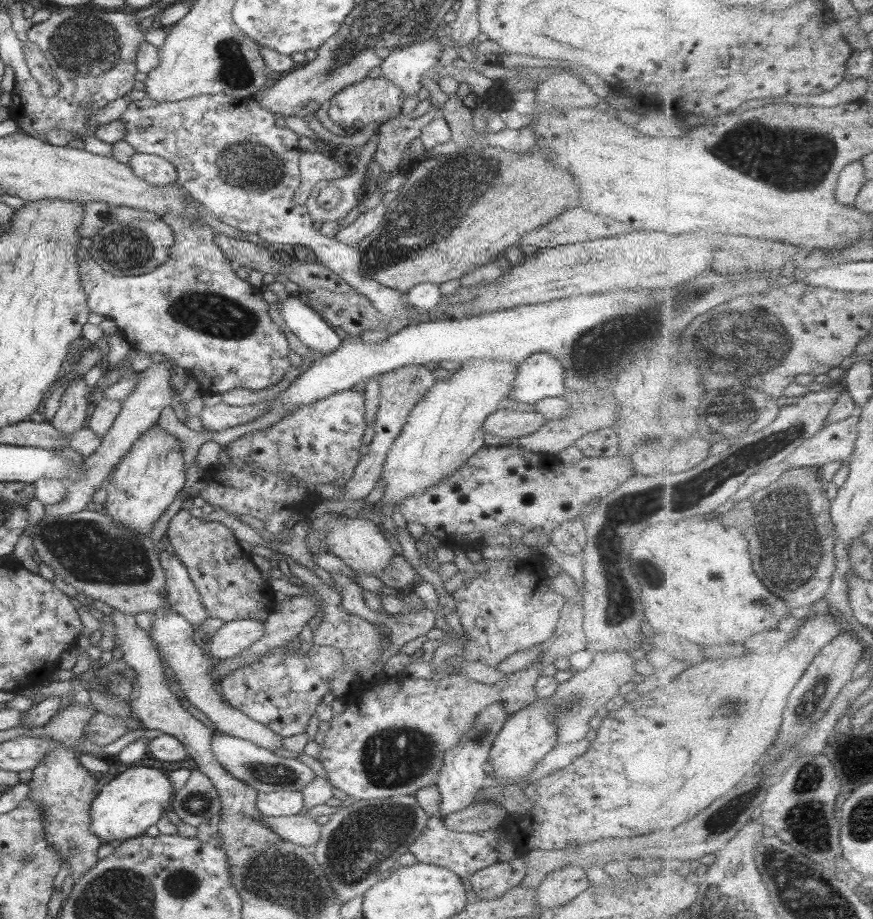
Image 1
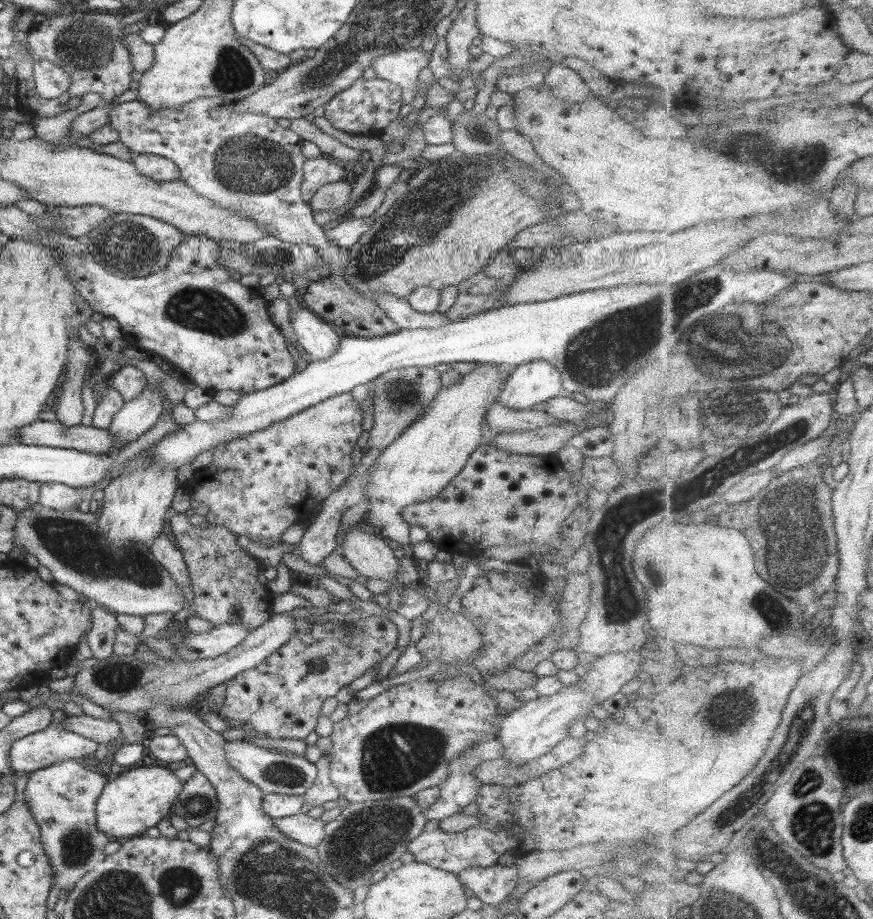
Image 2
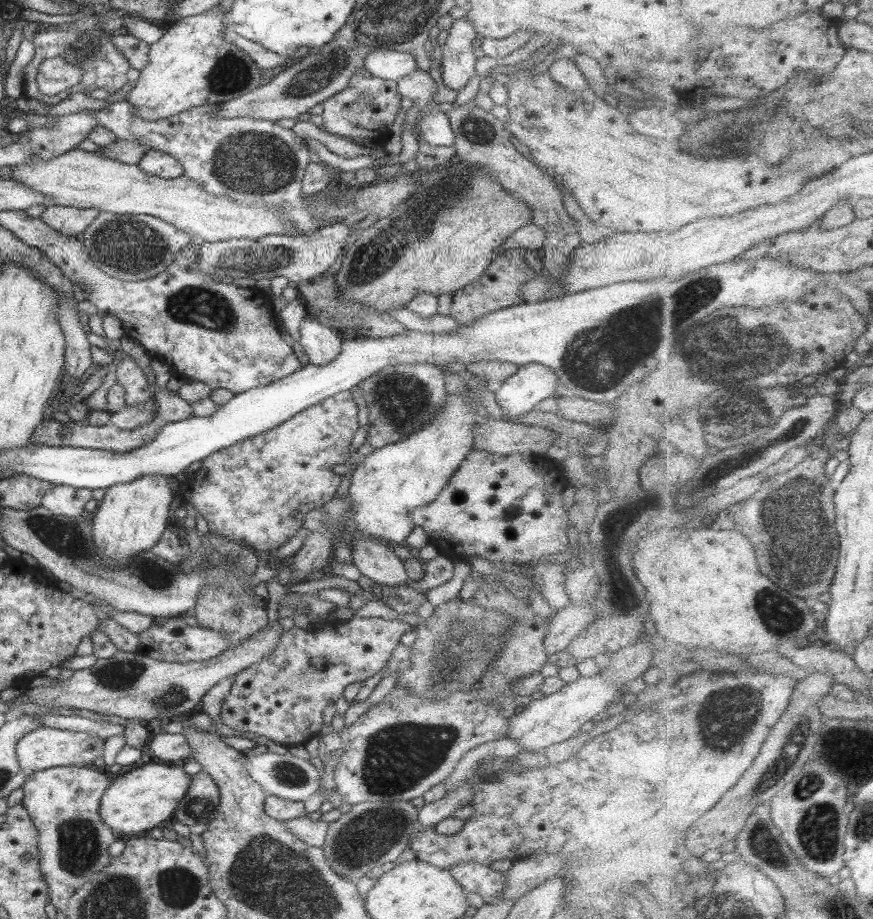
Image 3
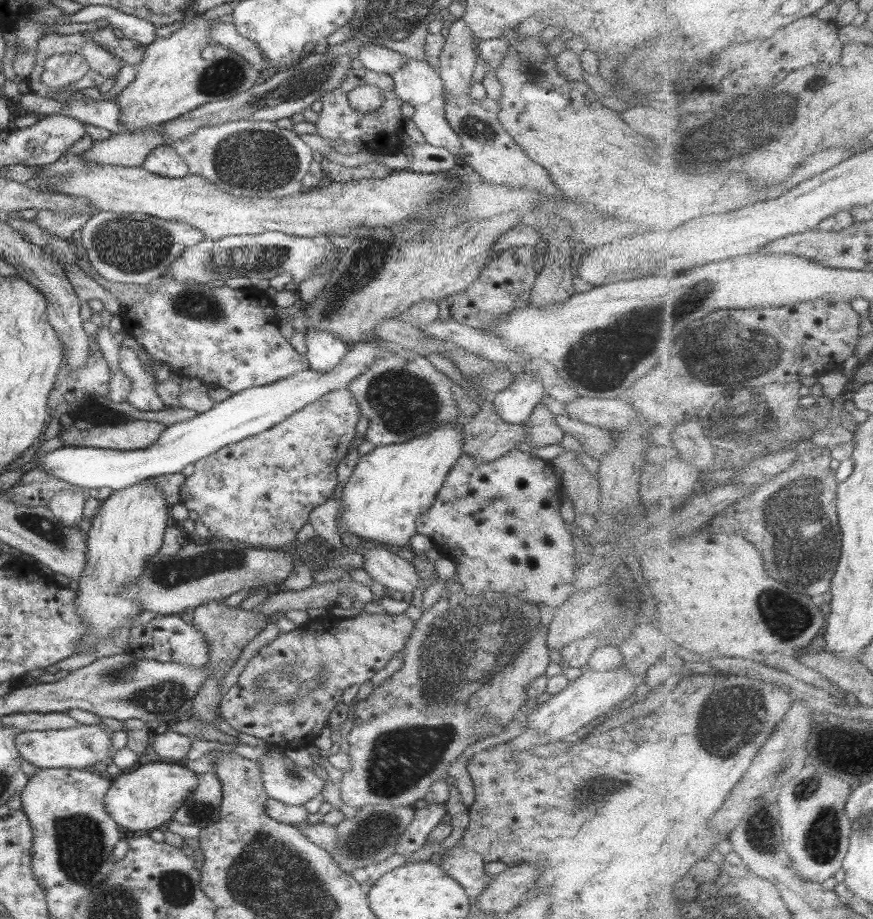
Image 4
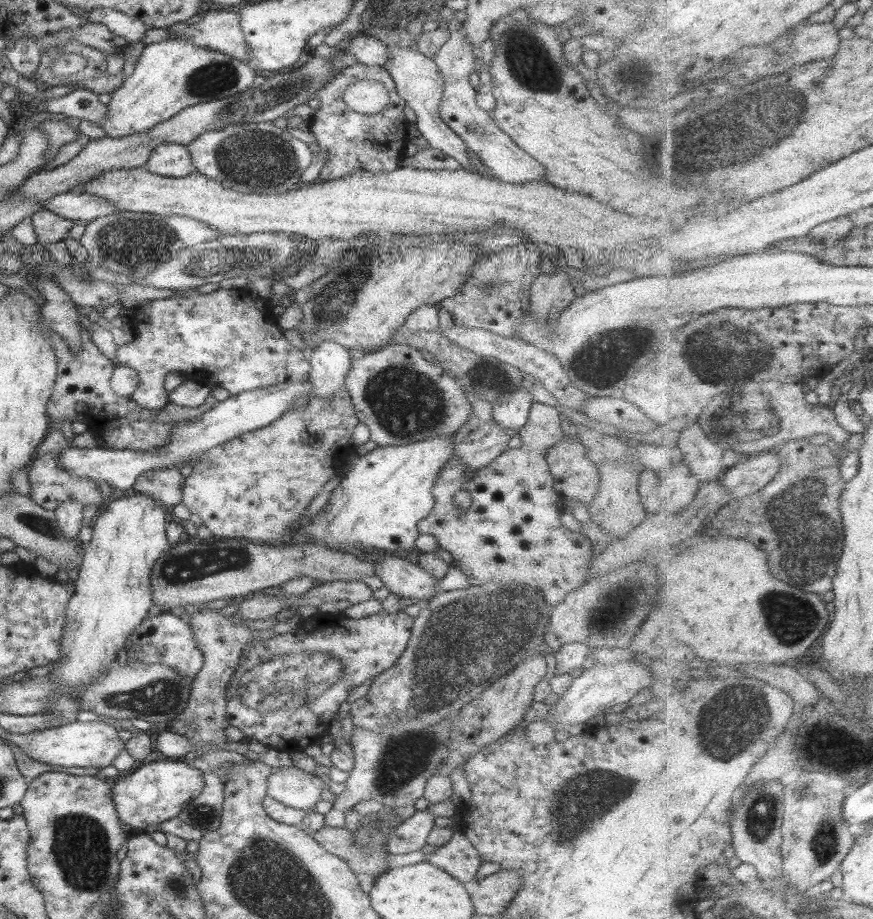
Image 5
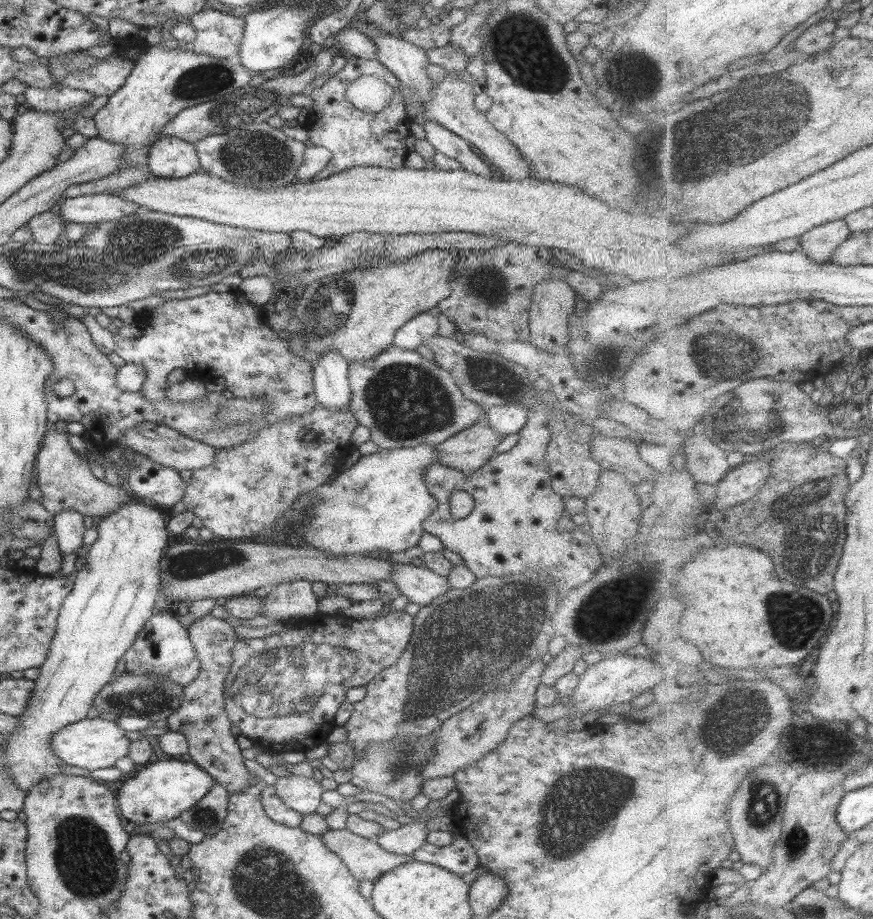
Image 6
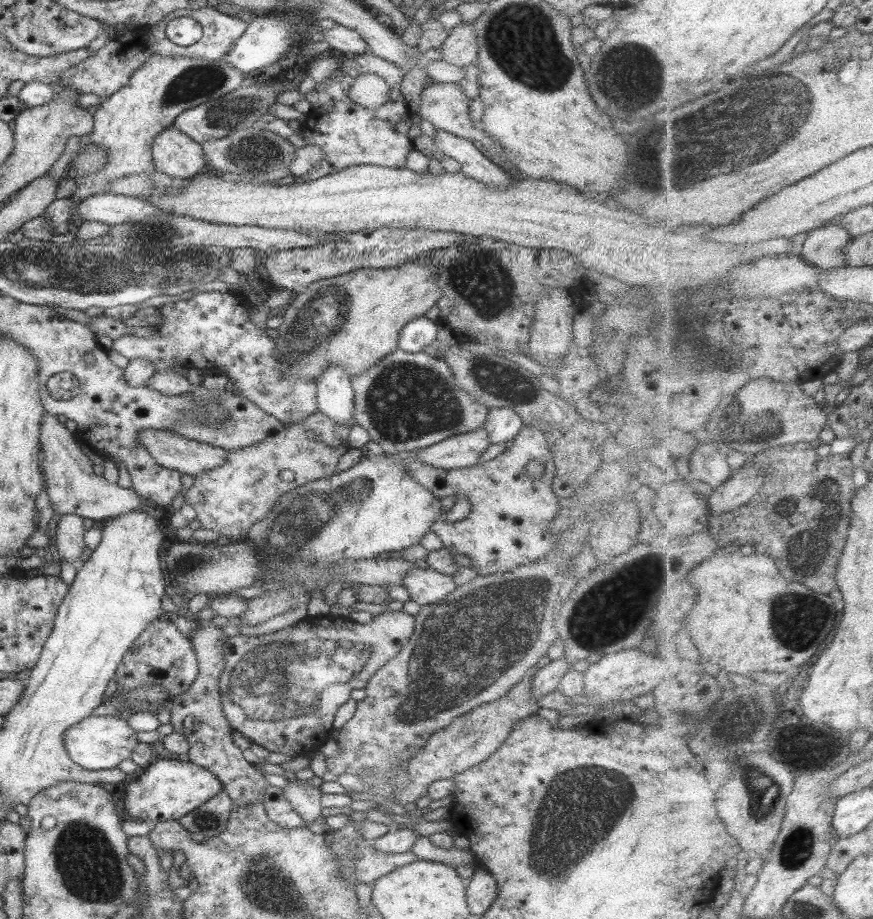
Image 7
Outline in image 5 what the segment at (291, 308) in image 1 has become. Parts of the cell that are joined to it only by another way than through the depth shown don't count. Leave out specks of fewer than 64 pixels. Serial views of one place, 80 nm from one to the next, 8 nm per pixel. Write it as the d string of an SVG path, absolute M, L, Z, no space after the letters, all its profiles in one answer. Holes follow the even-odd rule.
M321 342L308 349L308 372L315 397L332 397L343 389L346 372L350 368L352 354L335 342Z

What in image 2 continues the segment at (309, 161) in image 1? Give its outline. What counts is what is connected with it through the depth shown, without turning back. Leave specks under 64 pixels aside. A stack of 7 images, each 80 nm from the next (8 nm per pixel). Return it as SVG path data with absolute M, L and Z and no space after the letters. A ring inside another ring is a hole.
M319 155L304 160L300 184L301 201L308 203L315 191L323 184L345 179L345 169L333 158Z

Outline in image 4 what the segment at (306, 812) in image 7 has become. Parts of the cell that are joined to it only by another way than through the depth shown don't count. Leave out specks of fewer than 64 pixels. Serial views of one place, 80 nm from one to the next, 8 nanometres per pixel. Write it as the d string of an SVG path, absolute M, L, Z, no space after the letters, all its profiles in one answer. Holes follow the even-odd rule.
M289 757L257 761L259 778L268 798L283 804L303 805L323 786L324 782L310 768L294 763Z

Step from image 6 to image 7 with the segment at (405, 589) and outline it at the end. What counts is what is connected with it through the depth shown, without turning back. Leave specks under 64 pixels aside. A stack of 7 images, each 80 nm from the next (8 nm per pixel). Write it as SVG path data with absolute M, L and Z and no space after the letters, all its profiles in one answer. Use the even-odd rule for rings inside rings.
M416 568L403 576L401 587L408 592L410 600L421 608L440 601L455 590L456 585L452 576L437 573L435 570Z

